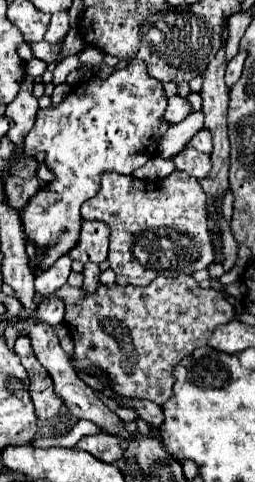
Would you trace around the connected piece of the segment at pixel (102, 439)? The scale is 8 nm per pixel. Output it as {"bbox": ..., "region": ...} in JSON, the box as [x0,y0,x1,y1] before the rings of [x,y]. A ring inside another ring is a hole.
{"bbox":[77,433,123,463],"region":[[[97,433],[97,435],[85,435],[85,437],[81,437],[81,441],[77,443],[77,447],[83,449],[83,451],[87,451],[87,453],[91,453],[99,461],[115,463],[123,455],[119,443],[121,443],[119,437],[111,437],[109,433]]]}

